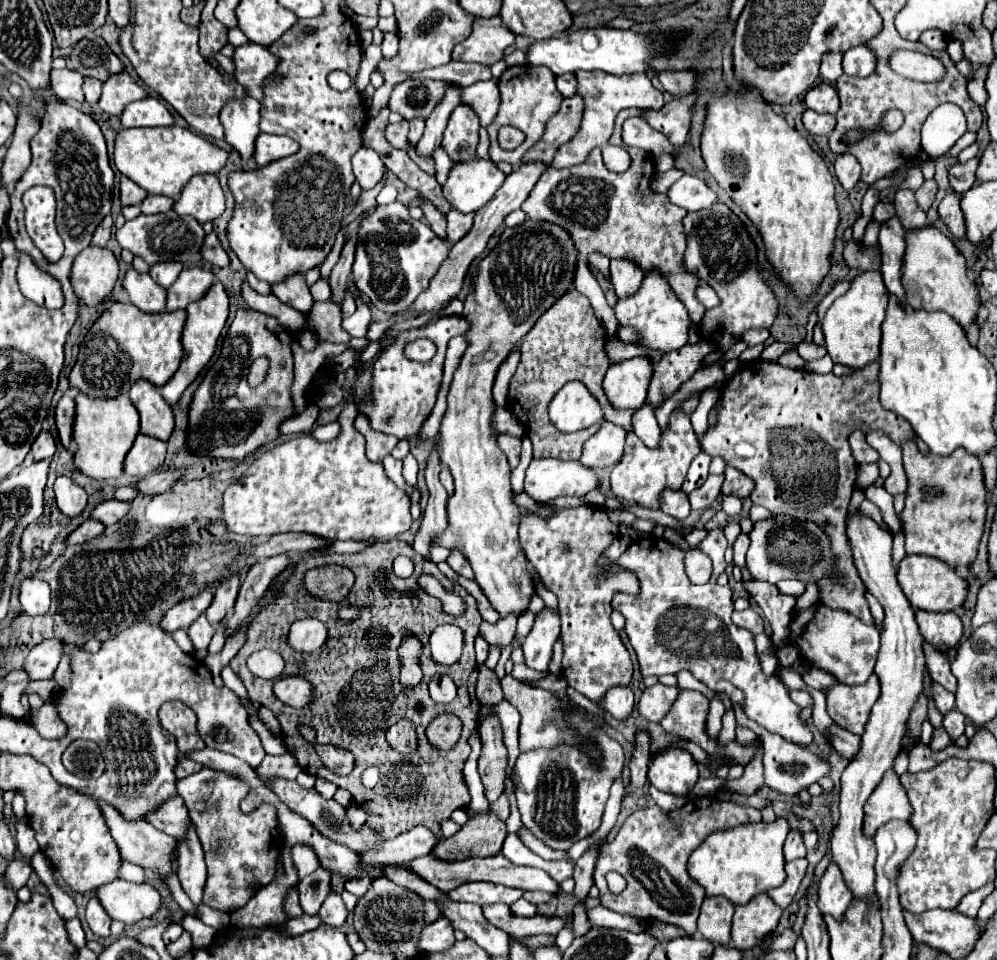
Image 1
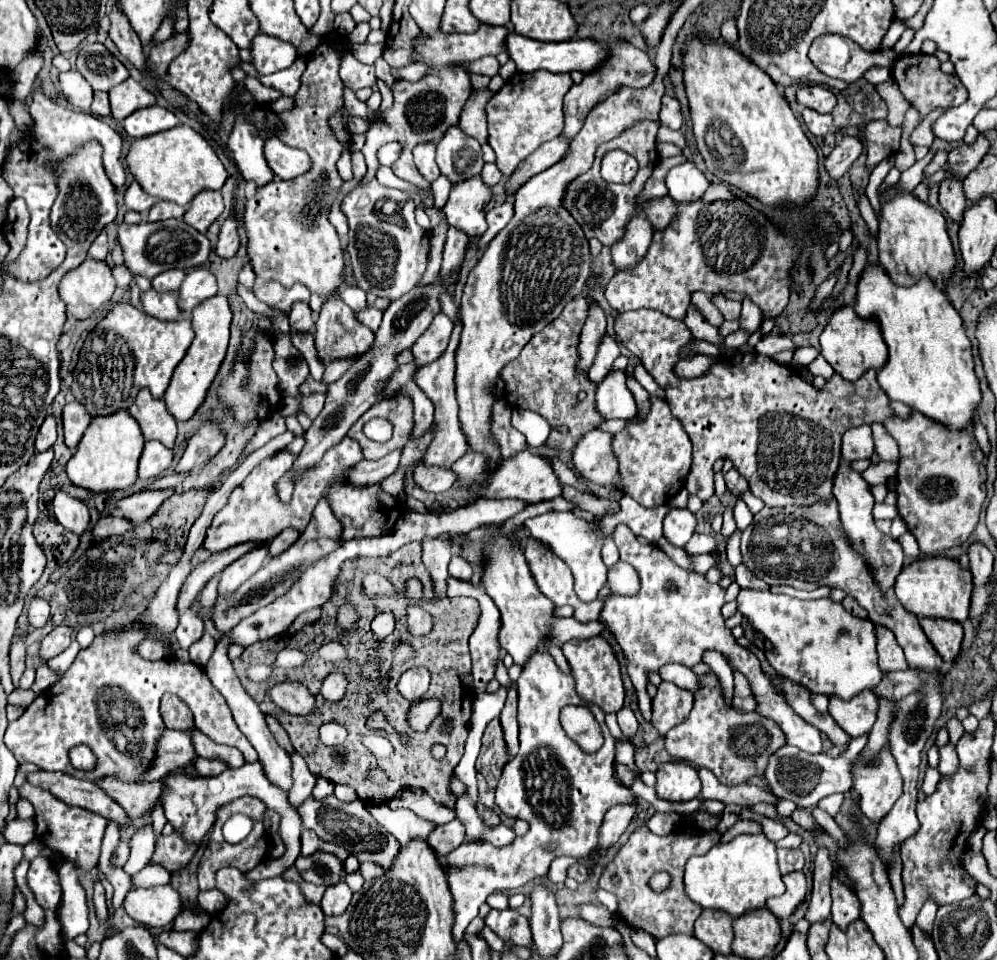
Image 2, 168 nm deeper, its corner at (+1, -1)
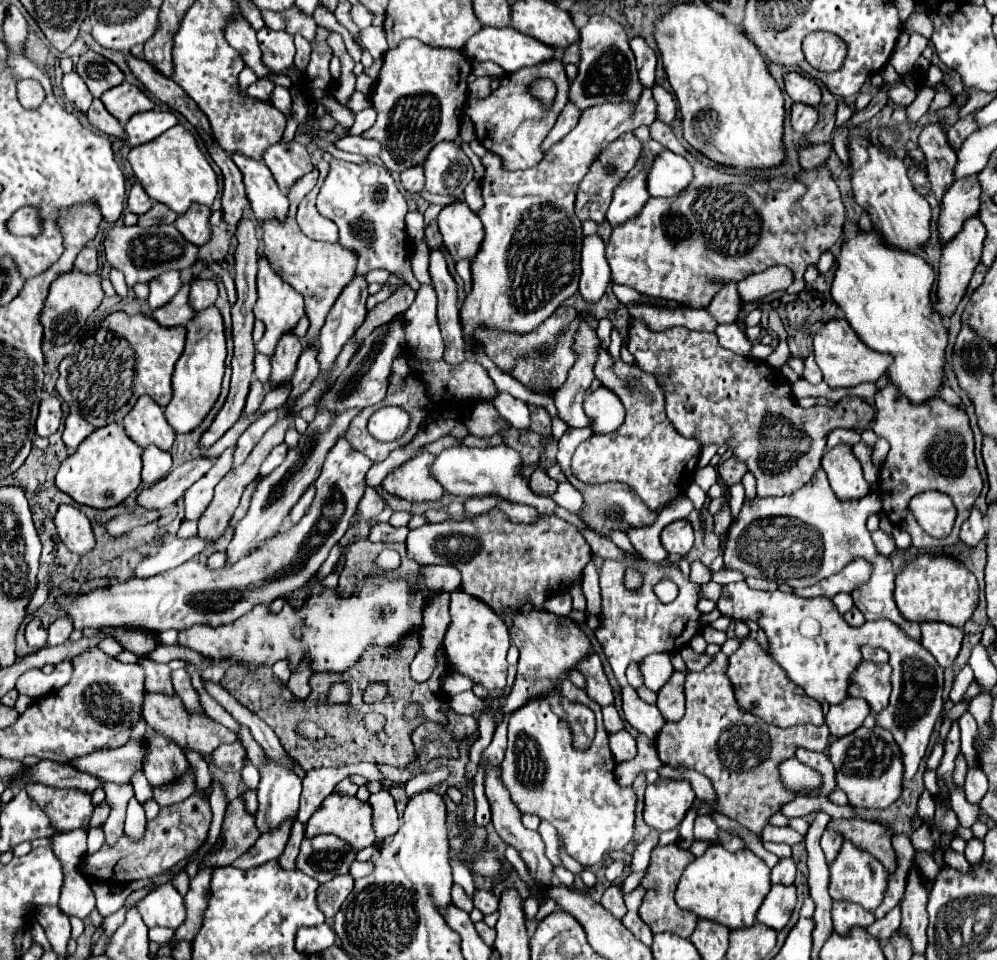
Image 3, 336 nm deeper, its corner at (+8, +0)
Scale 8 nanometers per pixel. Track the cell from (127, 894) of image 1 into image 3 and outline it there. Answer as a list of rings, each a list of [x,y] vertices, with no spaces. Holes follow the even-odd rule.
[[[169,883],[153,887],[153,891],[141,899],[137,911],[147,927],[171,927],[177,929],[185,921],[183,895]]]

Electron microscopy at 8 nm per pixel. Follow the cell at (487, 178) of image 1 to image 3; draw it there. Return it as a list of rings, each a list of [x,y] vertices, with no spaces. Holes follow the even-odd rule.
[[[455,199],[443,207],[437,221],[443,235],[443,245],[453,255],[453,259],[473,259],[483,239],[483,225],[481,219],[469,209],[465,199]]]

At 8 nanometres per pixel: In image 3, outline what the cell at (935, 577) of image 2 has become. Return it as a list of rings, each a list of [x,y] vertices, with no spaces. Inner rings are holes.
[[[919,553],[897,575],[893,597],[901,615],[909,621],[941,621],[955,627],[963,627],[977,607],[979,587],[975,575],[953,557]]]

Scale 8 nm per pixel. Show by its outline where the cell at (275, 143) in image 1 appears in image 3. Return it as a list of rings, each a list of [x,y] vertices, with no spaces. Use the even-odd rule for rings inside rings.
[[[295,139],[289,143],[275,143],[263,153],[265,165],[271,169],[281,191],[287,191],[299,177],[313,169],[311,155]]]

